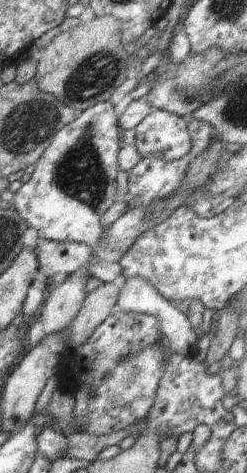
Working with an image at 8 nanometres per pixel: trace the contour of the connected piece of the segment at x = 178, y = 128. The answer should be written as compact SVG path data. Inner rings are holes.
M153 110L135 127L135 148L141 158L155 156L173 162L187 156L192 149L188 124L179 115Z

